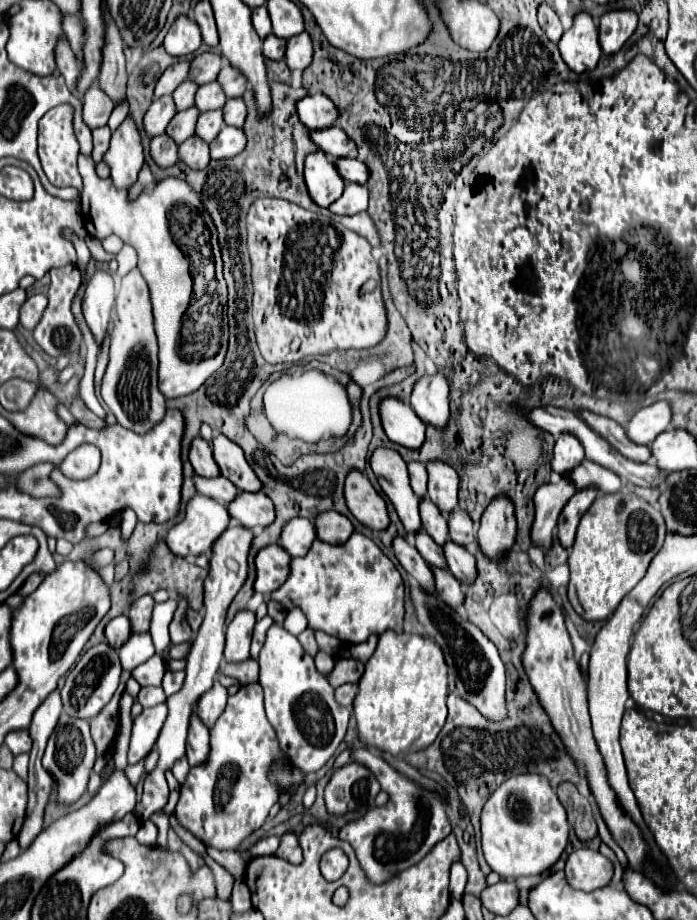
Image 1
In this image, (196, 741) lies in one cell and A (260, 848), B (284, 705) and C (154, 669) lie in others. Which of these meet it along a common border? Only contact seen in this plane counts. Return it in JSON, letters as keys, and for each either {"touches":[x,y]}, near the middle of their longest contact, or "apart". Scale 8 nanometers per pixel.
{"A":"apart","B":"apart","C":"apart"}

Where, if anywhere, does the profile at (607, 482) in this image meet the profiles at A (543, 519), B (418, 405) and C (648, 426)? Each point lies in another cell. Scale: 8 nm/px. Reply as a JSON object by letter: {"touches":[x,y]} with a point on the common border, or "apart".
{"A":{"touches":[572,481]},"B":"apart","C":"apart"}

